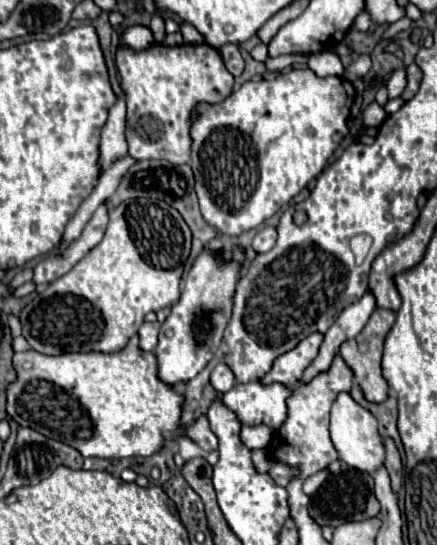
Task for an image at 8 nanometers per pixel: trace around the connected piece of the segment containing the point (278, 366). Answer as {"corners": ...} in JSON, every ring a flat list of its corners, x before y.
{"corners":[[312,333,304,341,300,341,292,351,284,353,274,361,274,369,262,379,262,381,278,381,284,385,298,385,298,377,302,377,302,371,310,361,318,355,318,347,322,343,320,333]]}

